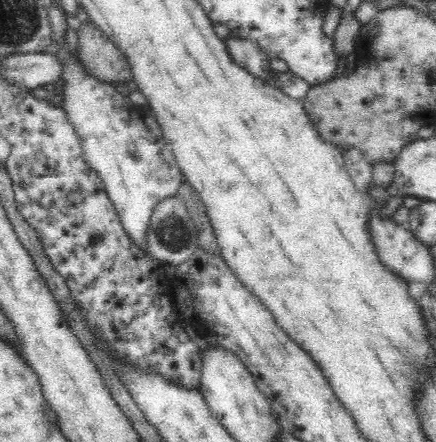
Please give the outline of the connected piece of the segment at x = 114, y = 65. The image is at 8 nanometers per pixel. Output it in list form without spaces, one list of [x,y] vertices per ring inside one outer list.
[[[91,20],[78,30],[78,55],[88,73],[101,82],[123,83],[134,79],[125,54]]]

